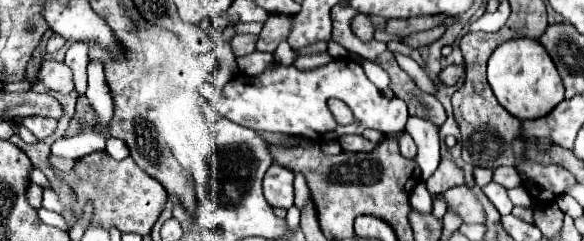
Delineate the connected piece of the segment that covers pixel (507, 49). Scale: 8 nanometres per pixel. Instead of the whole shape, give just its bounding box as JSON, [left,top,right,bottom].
[488,39,564,121]

